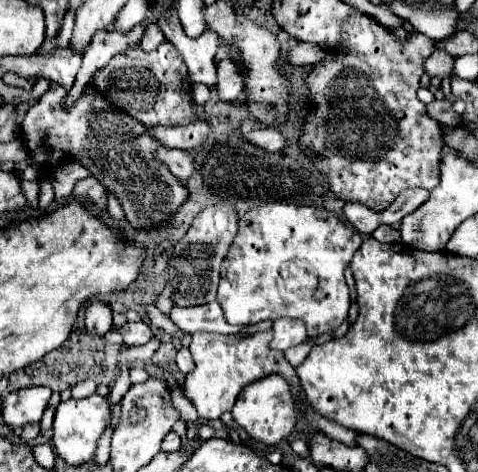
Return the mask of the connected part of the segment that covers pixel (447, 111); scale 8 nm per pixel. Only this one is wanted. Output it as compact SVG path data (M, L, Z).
M433 100L427 104L427 114L443 126L454 127L460 124L460 117L451 110L449 100Z

